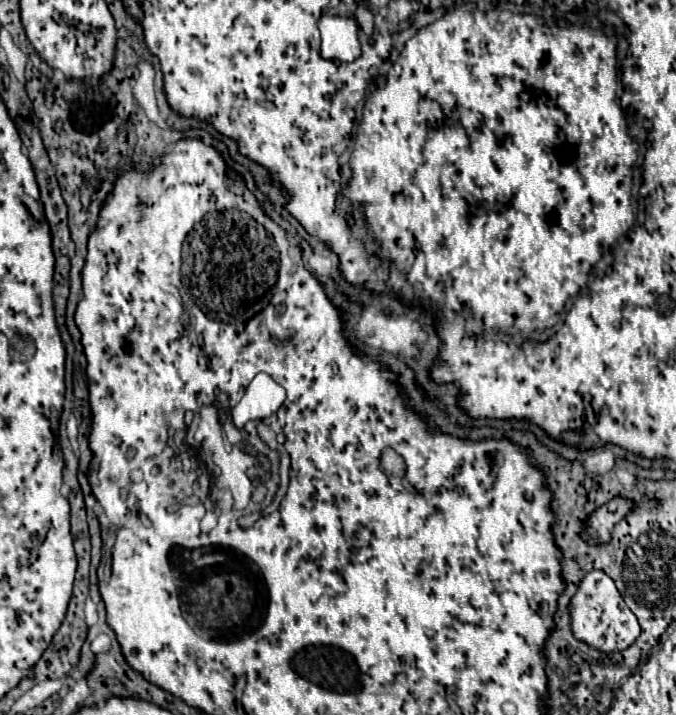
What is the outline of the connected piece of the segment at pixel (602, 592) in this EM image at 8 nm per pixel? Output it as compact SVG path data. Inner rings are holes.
M591 570L581 580L581 586L571 602L571 618L573 618L573 634L579 640L583 640L603 652L623 650L623 648L631 646L637 640L637 636L641 634L637 616L623 602L619 590L615 588L615 582L603 570Z

